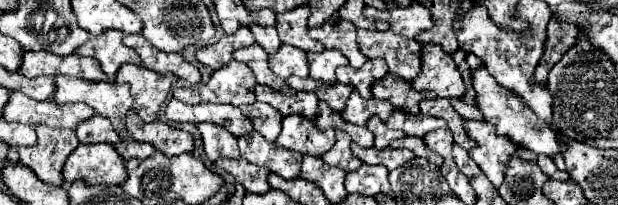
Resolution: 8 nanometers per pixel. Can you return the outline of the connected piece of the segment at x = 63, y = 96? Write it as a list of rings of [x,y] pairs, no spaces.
[[[56,76],[54,102],[84,102],[96,110],[96,114],[108,118],[118,132],[118,136],[128,138],[124,118],[132,108],[132,96],[124,84],[106,84],[106,82],[88,82],[82,78]]]

